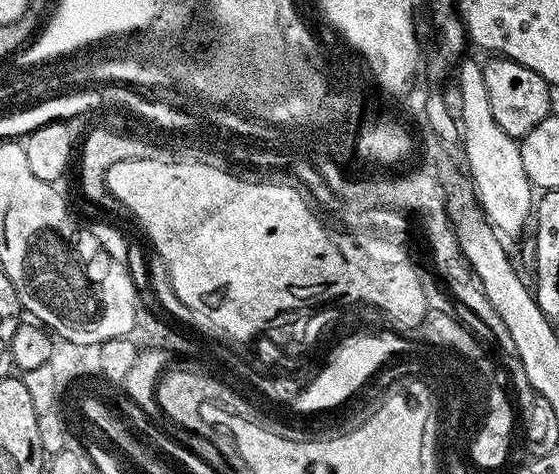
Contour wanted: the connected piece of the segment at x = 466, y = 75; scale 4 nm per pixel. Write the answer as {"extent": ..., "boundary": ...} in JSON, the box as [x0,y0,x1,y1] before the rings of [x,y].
{"extent":[455,61,535,238],"boundary":[[[464,61],[460,62],[462,63],[461,74],[455,77],[455,83],[463,91],[464,108],[460,118],[463,128],[460,130],[460,136],[463,152],[465,151],[465,161],[469,164],[467,173],[476,189],[477,201],[489,224],[506,238],[513,236],[516,238],[524,230],[534,210],[535,186],[529,181],[527,172],[523,169],[518,142],[507,131],[501,129],[491,113],[491,107],[488,106],[482,62]]]}

